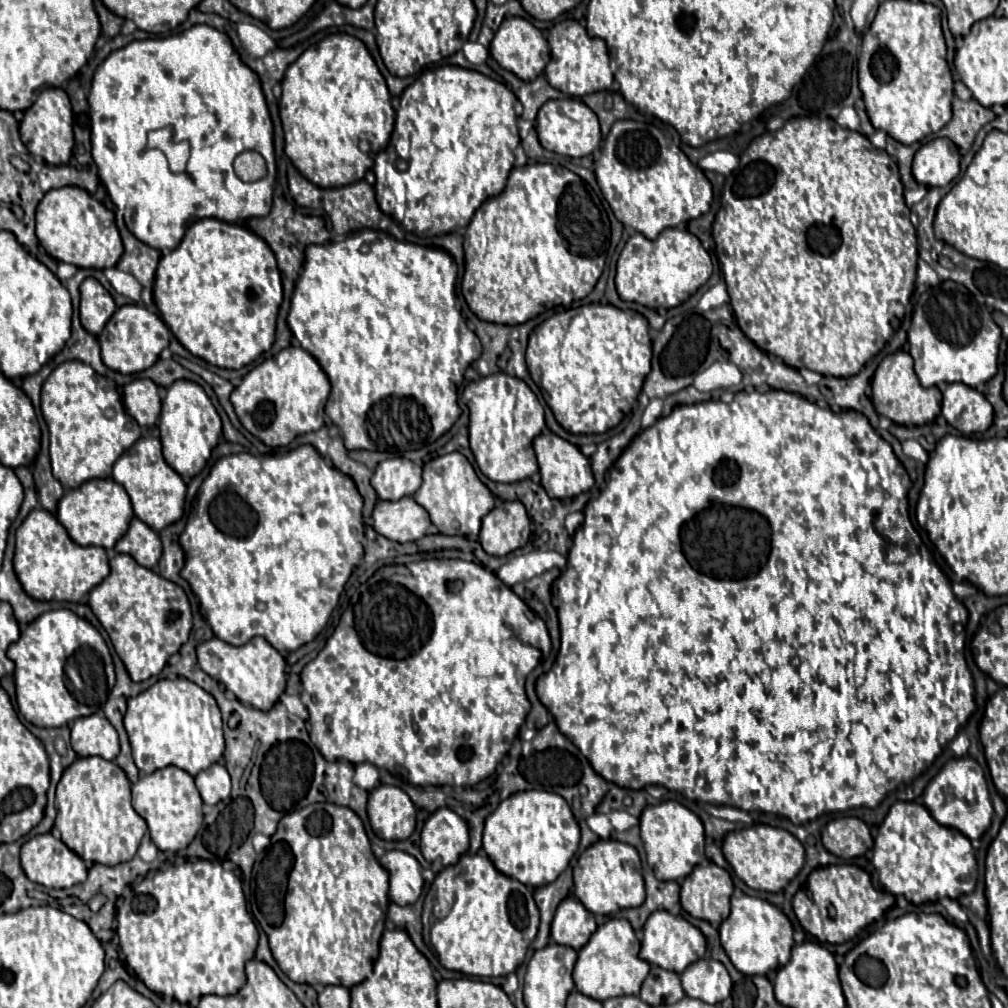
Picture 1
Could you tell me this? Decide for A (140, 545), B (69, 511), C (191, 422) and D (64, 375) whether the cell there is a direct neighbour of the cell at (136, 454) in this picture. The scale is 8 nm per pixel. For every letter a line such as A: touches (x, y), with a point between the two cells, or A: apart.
A: touches (146, 523)
B: touches (126, 492)
C: touches (168, 463)
D: touches (122, 453)

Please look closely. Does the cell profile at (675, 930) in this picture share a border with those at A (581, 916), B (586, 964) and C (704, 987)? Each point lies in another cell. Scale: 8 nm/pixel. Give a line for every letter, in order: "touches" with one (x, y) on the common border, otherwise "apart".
A: apart
B: touches (639, 954)
C: touches (693, 961)

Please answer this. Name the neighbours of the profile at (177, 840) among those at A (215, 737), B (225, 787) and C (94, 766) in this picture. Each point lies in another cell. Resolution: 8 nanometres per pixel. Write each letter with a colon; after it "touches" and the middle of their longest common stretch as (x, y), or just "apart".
A: touches (170, 765)
B: touches (199, 791)
C: touches (137, 811)

